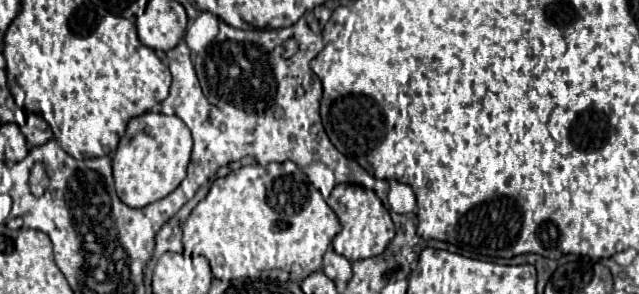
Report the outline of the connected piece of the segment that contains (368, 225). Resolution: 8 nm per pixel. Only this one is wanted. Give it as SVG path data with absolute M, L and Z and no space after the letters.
M338 184L328 198L328 206L336 212L342 224L342 232L334 238L332 246L350 262L382 254L394 238L394 224L390 220L390 212L384 208L382 200L374 194L374 190L354 184Z

